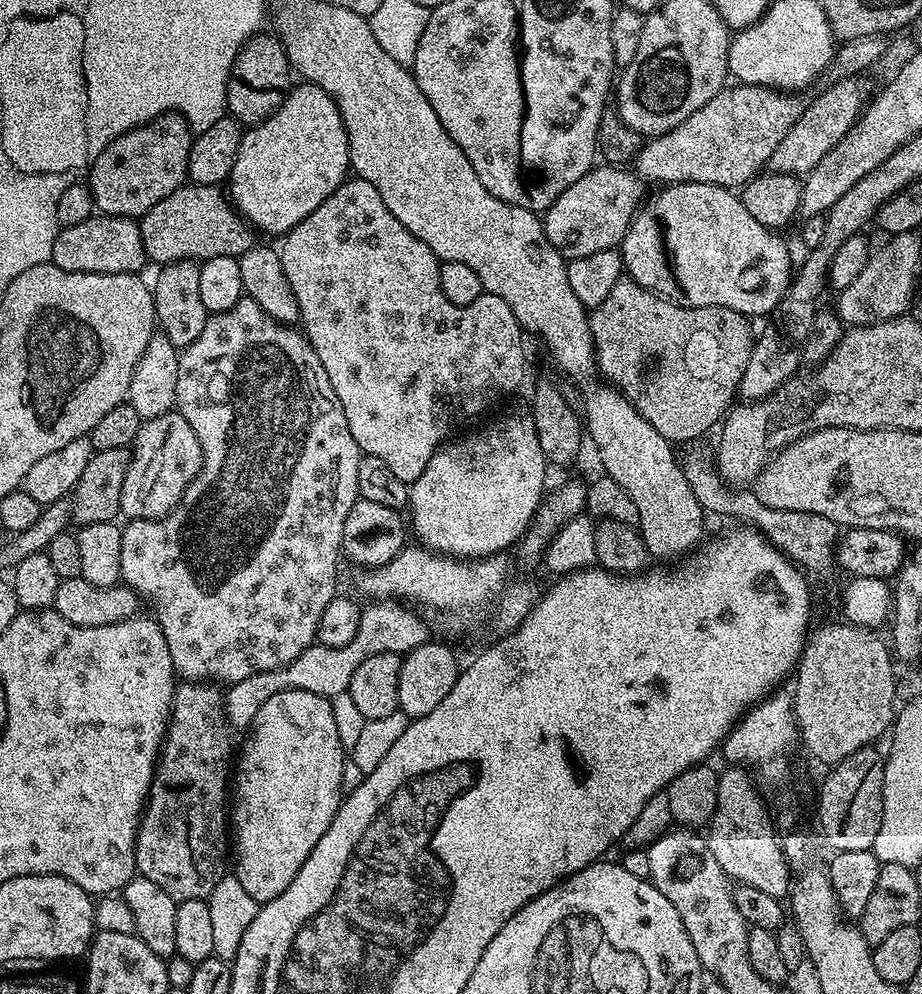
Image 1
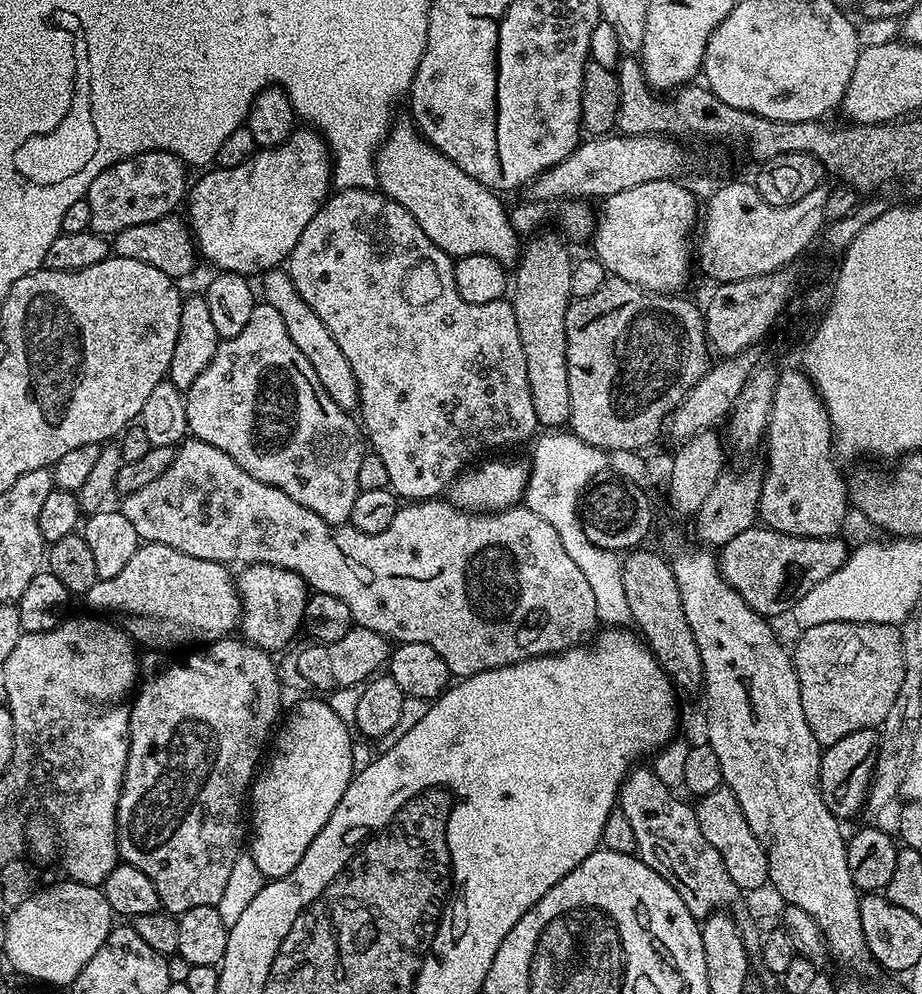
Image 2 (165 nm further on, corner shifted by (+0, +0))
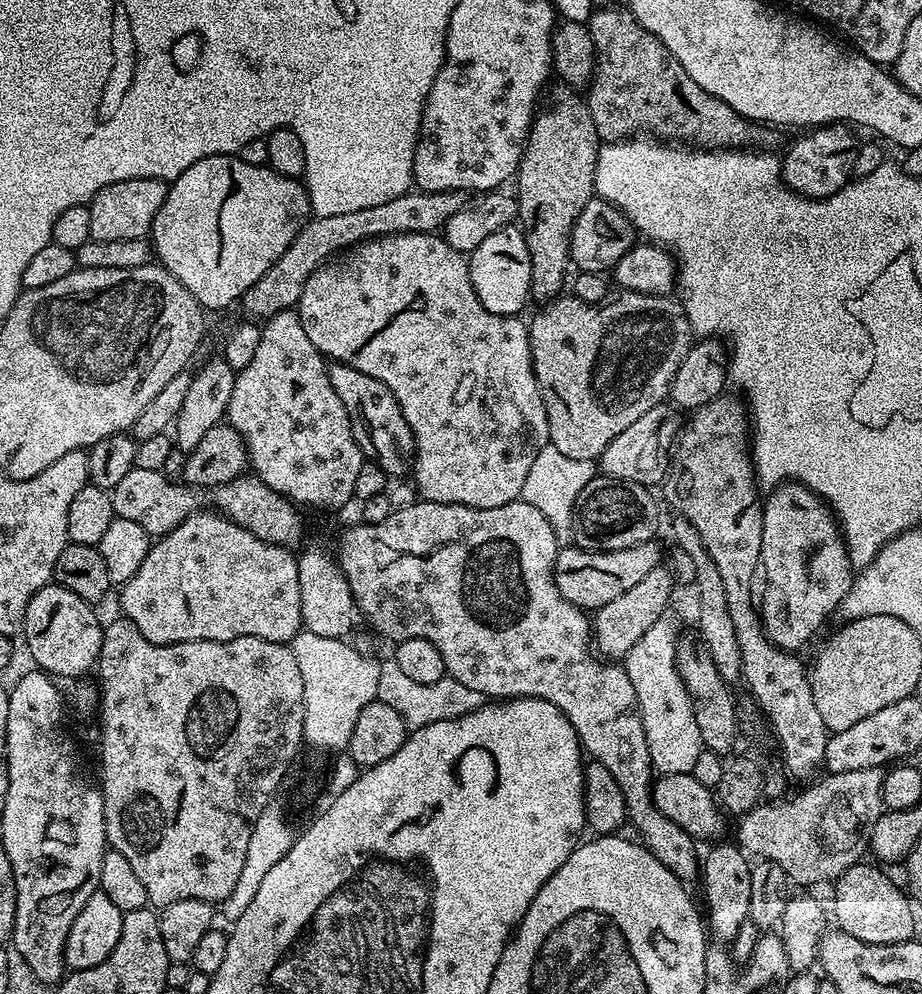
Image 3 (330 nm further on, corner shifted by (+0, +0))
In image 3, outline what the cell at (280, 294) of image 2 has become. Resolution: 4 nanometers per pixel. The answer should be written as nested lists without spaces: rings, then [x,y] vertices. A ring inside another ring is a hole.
[[[335,362],[327,365],[330,386],[334,386],[334,394],[338,394],[342,406],[346,406],[346,418],[350,418],[350,430],[354,434],[354,442],[362,450],[365,461],[382,466],[382,470],[390,478],[409,475],[414,464],[416,443],[412,437],[406,418],[402,418],[402,410],[382,382],[378,378],[370,378],[358,370],[345,364]]]

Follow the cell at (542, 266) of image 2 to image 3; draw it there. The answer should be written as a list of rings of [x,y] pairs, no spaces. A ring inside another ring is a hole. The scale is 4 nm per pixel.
[[[567,86],[559,87],[549,96],[546,104],[543,103],[539,107],[533,117],[514,182],[518,188],[518,194],[515,193],[514,196],[516,218],[531,256],[531,297],[535,301],[540,300],[539,302],[555,299],[563,289],[561,288],[563,282],[565,285],[568,276],[566,270],[570,268],[569,242],[573,223],[586,204],[594,198],[597,154],[600,149],[597,130],[594,129],[587,101],[575,89]]]

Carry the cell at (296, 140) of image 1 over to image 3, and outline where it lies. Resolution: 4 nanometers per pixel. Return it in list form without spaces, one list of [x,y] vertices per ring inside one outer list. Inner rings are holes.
[[[236,154],[211,156],[194,162],[194,166],[190,166],[190,170],[186,170],[179,178],[168,184],[166,202],[162,202],[162,210],[158,210],[158,214],[152,223],[150,243],[160,267],[165,268],[174,278],[178,278],[178,282],[182,282],[182,286],[186,286],[186,290],[190,290],[190,294],[194,294],[194,298],[199,302],[201,308],[205,310],[228,308],[232,303],[235,302],[236,304],[241,297],[244,297],[246,292],[266,274],[266,270],[269,270],[270,266],[274,266],[274,262],[277,262],[278,258],[286,252],[286,248],[294,241],[295,236],[312,215],[312,201],[308,199],[308,189],[299,179],[278,174],[267,166],[247,164],[242,162],[239,155]]]

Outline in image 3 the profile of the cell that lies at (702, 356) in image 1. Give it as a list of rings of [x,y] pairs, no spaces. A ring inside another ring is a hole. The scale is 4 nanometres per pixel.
[[[623,290],[613,291],[606,297],[601,304],[587,304],[577,298],[577,296],[571,294],[560,294],[555,299],[550,299],[543,305],[544,308],[537,314],[533,320],[530,320],[528,324],[528,337],[530,338],[530,354],[532,355],[532,369],[536,375],[536,381],[538,382],[538,390],[542,394],[542,402],[546,406],[546,418],[548,419],[548,438],[556,449],[562,454],[566,454],[568,458],[599,461],[600,455],[606,450],[606,446],[610,446],[610,442],[614,438],[618,438],[618,434],[622,434],[622,430],[626,430],[626,426],[631,426],[633,422],[638,422],[638,418],[642,418],[642,414],[646,414],[646,410],[654,410],[654,406],[665,403],[669,399],[672,391],[672,383],[674,382],[674,374],[678,374],[678,366],[682,366],[682,362],[686,358],[686,354],[692,349],[694,343],[694,333],[692,327],[688,324],[688,319],[684,313],[684,309],[680,307],[679,303],[675,299],[667,296],[651,296],[650,294],[638,294],[637,292],[625,292]]]

